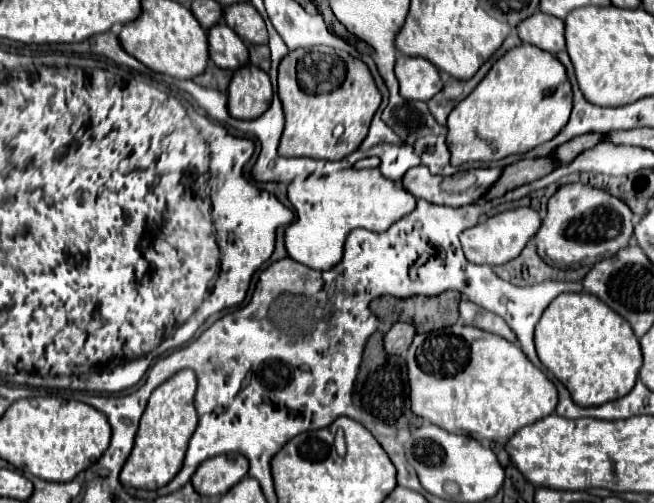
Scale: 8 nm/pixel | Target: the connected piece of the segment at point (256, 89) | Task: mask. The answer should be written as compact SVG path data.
M247 63L233 71L233 79L227 89L229 113L235 119L255 119L267 111L273 97L273 87L269 75Z

